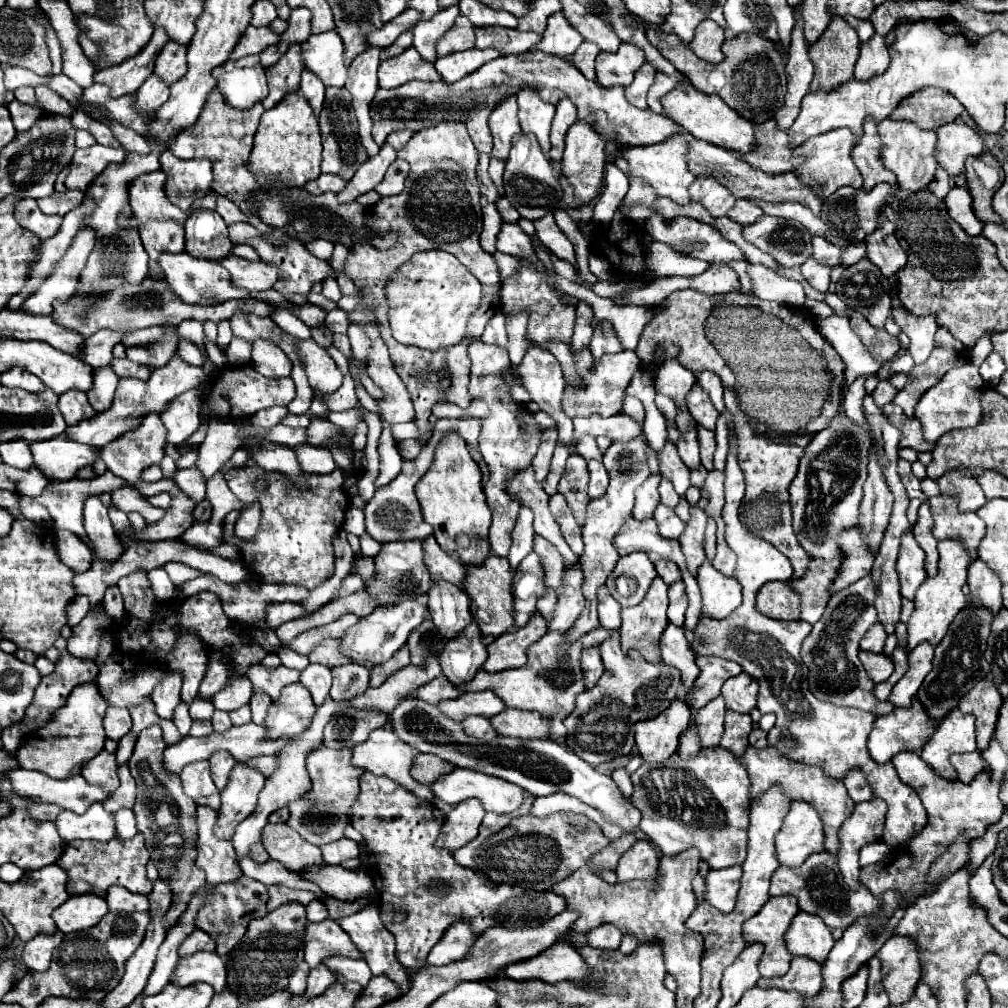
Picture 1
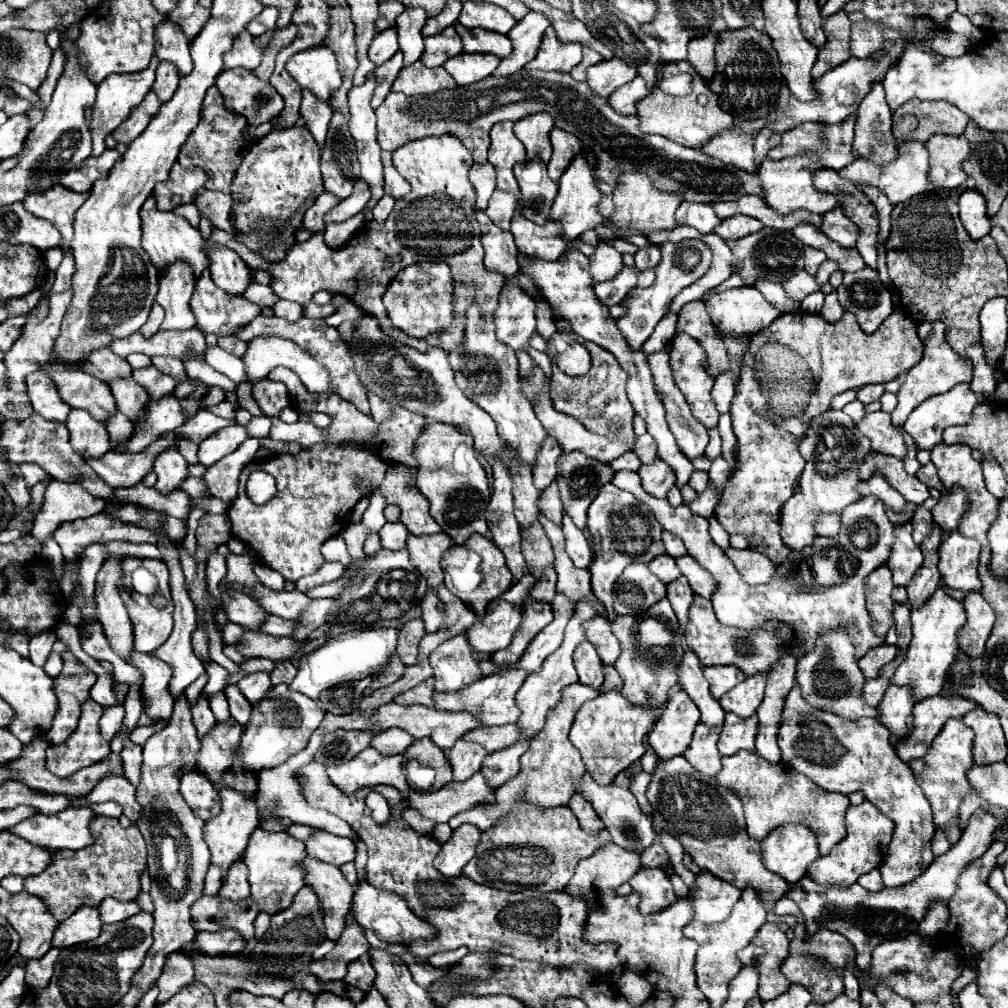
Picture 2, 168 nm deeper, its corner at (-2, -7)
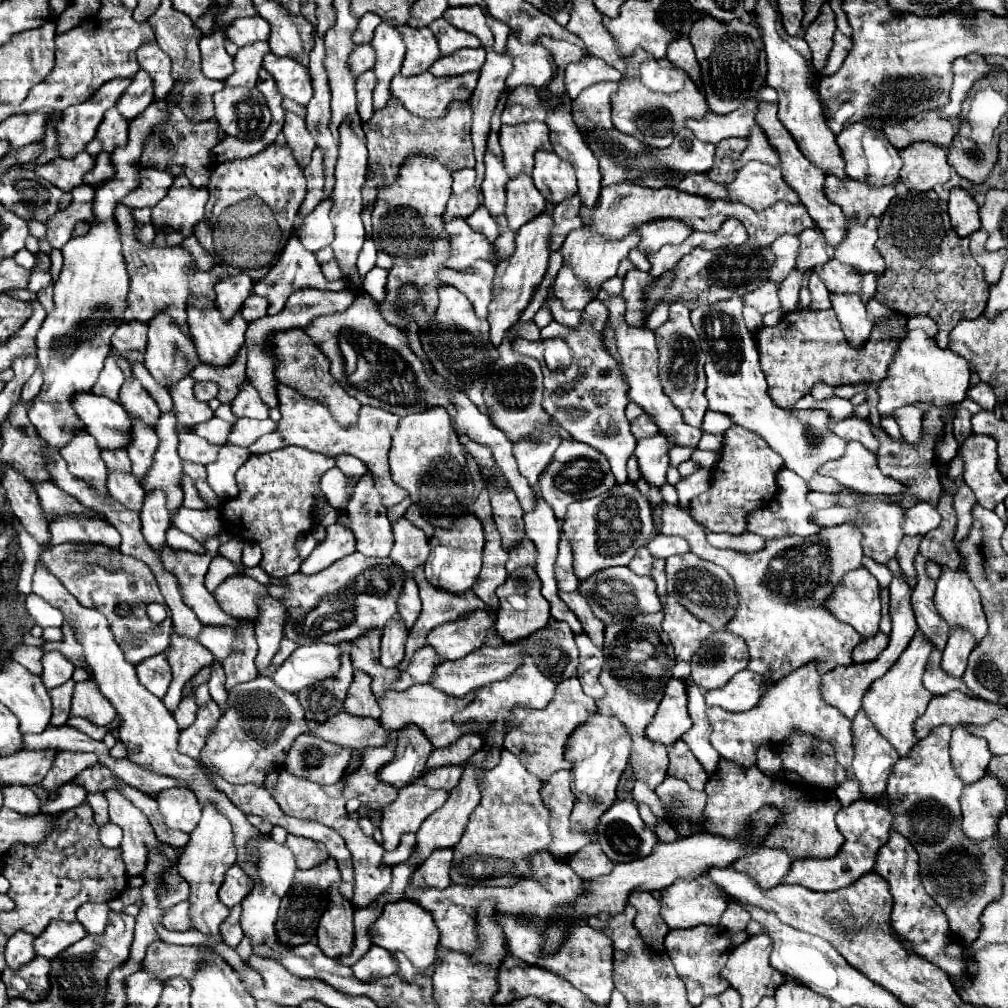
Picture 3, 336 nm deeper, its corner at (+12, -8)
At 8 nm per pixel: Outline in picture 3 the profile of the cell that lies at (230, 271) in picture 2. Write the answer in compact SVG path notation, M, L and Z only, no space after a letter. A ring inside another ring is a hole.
M248 273L228 275L216 281L214 291L216 291L216 305L222 317L228 321L234 313L242 309L244 299L252 293L252 279Z

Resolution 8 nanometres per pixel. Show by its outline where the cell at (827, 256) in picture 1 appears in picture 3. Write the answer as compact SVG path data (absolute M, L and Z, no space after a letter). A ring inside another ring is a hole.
M782 235L772 243L772 251L776 255L776 261L770 269L770 279L772 281L784 281L788 273L796 267L796 257L798 257L798 237Z

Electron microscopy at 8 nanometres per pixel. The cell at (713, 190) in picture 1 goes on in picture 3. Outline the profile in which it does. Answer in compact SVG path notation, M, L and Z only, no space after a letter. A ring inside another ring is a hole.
M658 219L642 227L642 239L638 249L642 253L658 251L668 243L682 243L692 233L692 227L678 219Z

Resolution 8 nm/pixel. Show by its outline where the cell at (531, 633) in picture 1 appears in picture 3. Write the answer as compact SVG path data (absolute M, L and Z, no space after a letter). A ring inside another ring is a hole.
M516 569L512 575L508 575L506 585L502 585L496 595L500 597L500 607L496 611L496 633L504 643L514 643L520 641L534 631L540 631L548 625L550 619L550 605L548 601L540 595L540 581L534 569Z

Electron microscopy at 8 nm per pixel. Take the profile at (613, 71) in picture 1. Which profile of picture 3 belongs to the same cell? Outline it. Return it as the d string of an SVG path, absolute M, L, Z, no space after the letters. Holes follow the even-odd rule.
M588 55L582 57L582 61L572 63L566 67L566 91L570 95L570 99L576 99L580 95L580 91L584 91L586 87L598 83L598 81L620 81L622 73L616 71L614 67L610 67L606 61Z

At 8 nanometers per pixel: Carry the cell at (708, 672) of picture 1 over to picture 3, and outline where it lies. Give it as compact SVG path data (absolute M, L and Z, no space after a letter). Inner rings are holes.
M726 631L712 633L702 649L694 653L692 665L692 681L704 689L724 687L738 671L742 671L748 663L748 651L742 637L736 637Z

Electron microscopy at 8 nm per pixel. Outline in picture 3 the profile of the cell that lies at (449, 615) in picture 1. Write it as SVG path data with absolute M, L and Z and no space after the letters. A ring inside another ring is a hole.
M408 577L404 581L402 587L402 595L398 599L398 611L406 623L408 629L412 629L412 625L416 623L416 619L420 617L420 597L418 597L418 587L416 581L412 577Z

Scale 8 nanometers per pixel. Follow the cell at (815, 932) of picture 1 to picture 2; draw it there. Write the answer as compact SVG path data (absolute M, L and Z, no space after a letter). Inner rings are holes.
M790 954L782 964L782 974L790 984L800 984L812 994L814 1004L828 1004L844 994L842 972L838 968L820 968L810 954Z

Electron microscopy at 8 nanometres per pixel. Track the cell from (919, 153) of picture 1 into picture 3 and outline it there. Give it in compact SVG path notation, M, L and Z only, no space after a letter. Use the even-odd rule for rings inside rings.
M826 175L824 191L830 201L842 207L846 217L858 215L864 221L868 215L880 217L886 211L890 199L896 195L896 185L884 185L878 189L850 177L838 179L834 175Z

